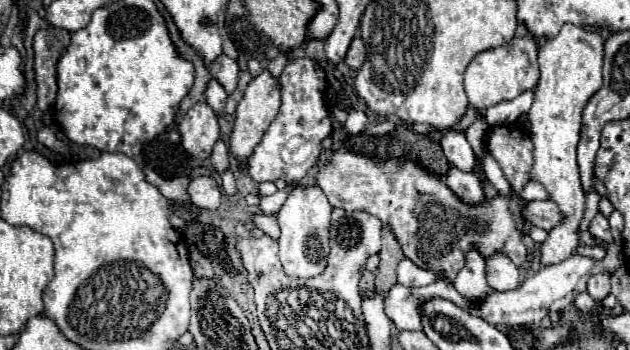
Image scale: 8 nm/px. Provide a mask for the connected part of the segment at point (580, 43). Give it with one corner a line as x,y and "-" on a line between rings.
564,25
554,39
548,39
538,51
540,81
534,89
534,103
528,111
530,135
534,143
534,165
530,179
542,183
550,199
560,207
562,223
548,231
544,243
538,245
538,261
554,265
574,255
580,241
580,221
584,217
584,189
580,183
576,147
582,127
582,111
590,97
602,87
604,41
600,33
584,31
576,25

